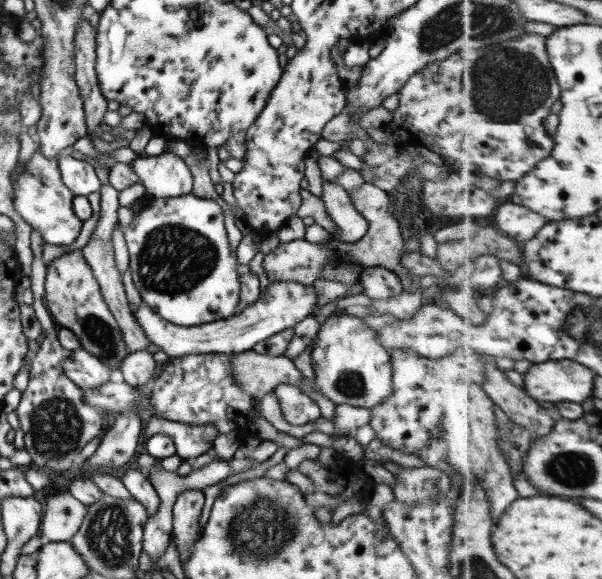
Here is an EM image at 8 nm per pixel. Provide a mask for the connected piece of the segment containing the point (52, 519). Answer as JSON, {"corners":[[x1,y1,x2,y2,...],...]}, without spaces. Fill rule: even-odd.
{"corners":[[69,492,48,497,39,535,46,542,70,542,79,531,88,506,75,499]]}

